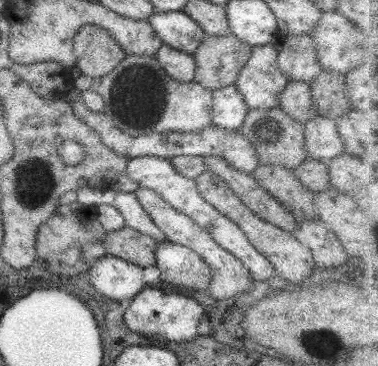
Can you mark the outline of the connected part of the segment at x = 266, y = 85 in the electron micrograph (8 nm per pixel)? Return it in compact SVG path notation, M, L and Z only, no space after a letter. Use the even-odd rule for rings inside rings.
M272 44L252 47L251 56L234 80L237 92L249 109L266 110L277 107L279 95L289 78L279 72L276 49Z

